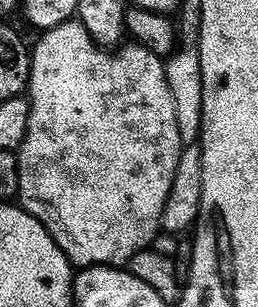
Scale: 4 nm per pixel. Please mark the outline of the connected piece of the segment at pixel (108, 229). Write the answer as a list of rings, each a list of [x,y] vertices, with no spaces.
[[[69,20],[43,31],[36,43],[31,43],[28,60],[28,123],[24,138],[18,147],[18,202],[50,232],[54,244],[62,248],[73,267],[118,266],[123,267],[139,250],[153,245],[152,237],[161,233],[163,206],[170,195],[171,180],[178,165],[182,143],[178,136],[178,119],[174,117],[174,96],[170,96],[170,84],[166,84],[164,62],[154,52],[135,44],[124,44],[116,49],[98,46],[78,20]]]

